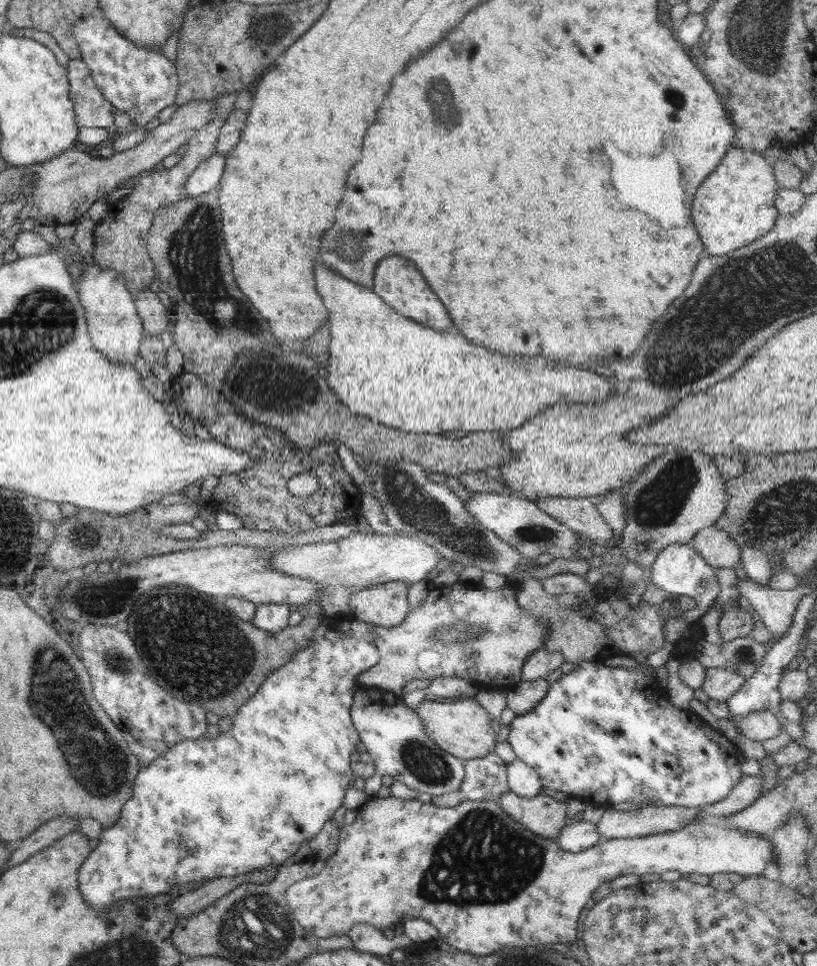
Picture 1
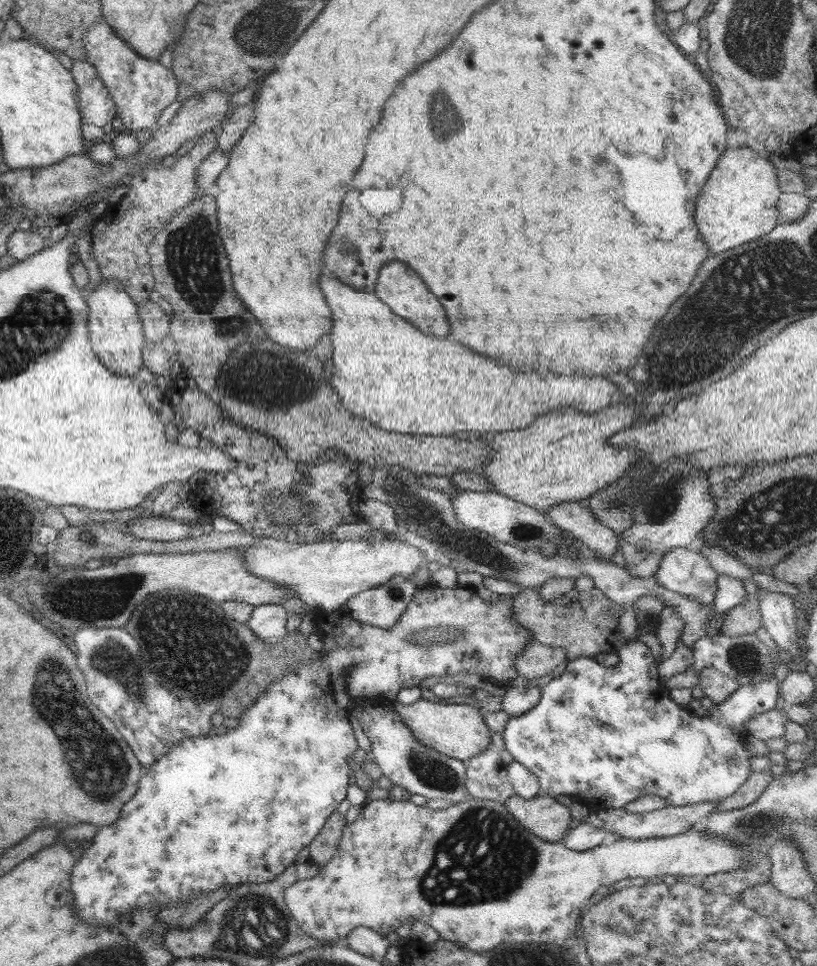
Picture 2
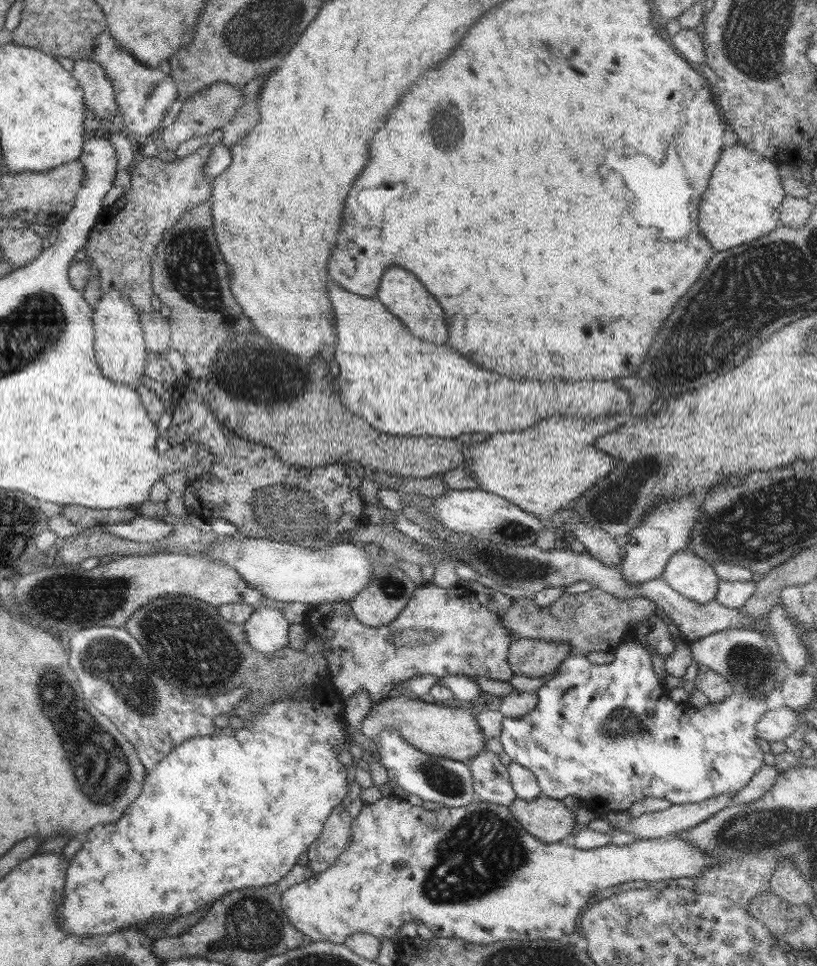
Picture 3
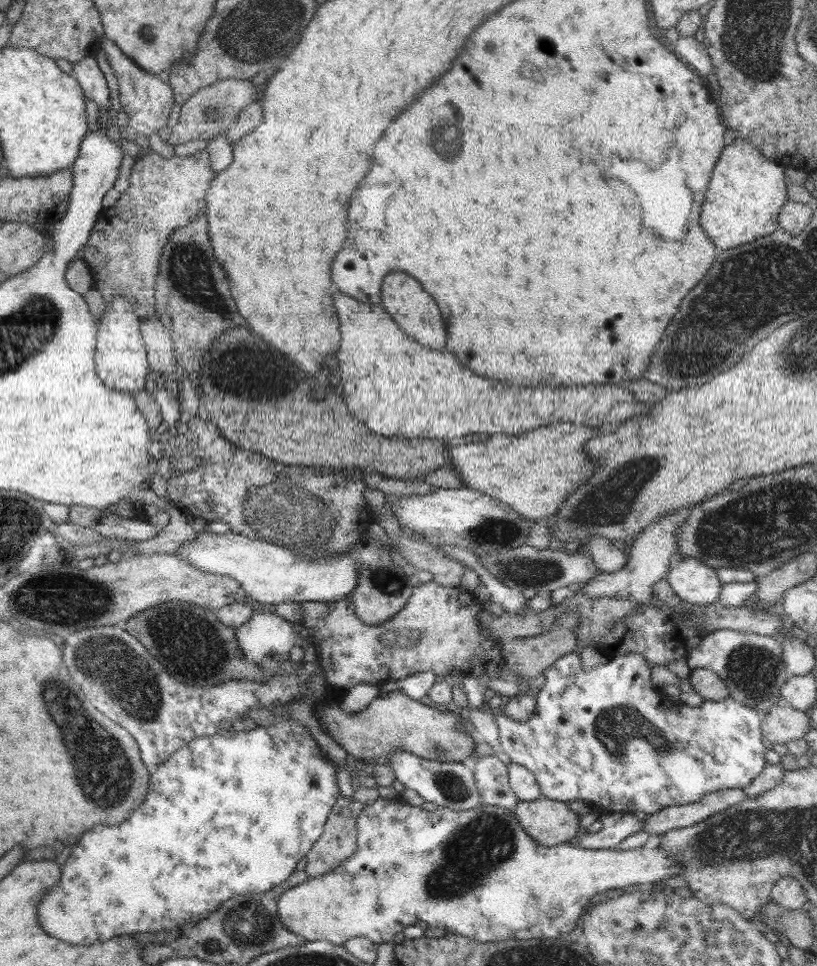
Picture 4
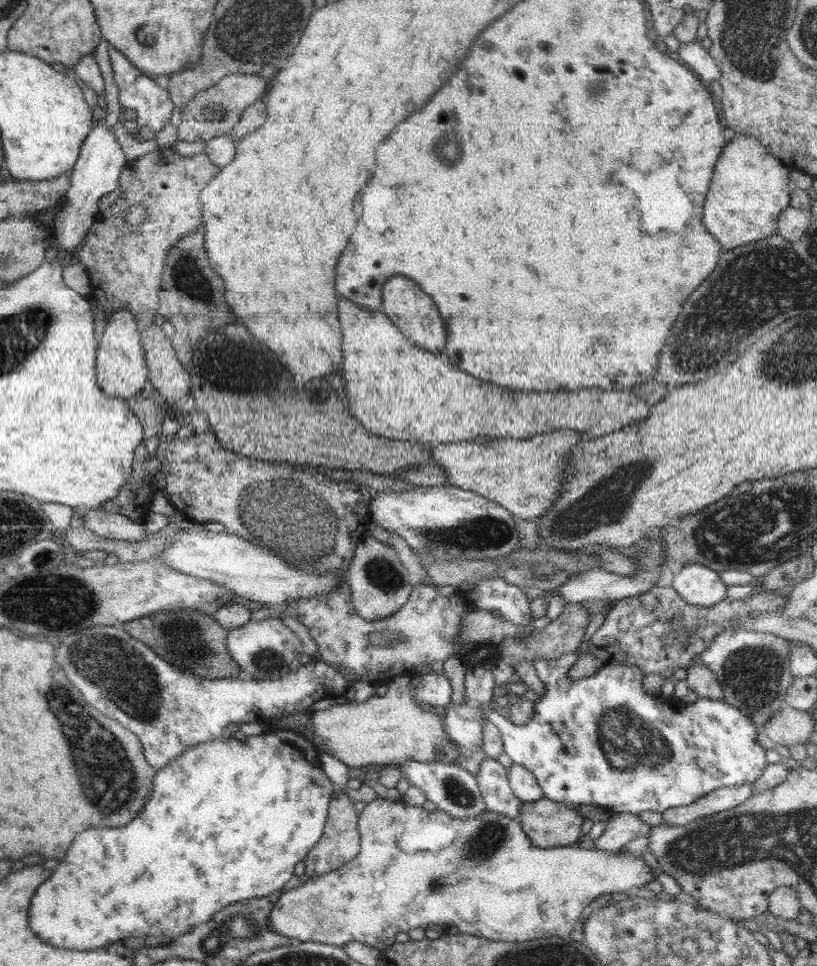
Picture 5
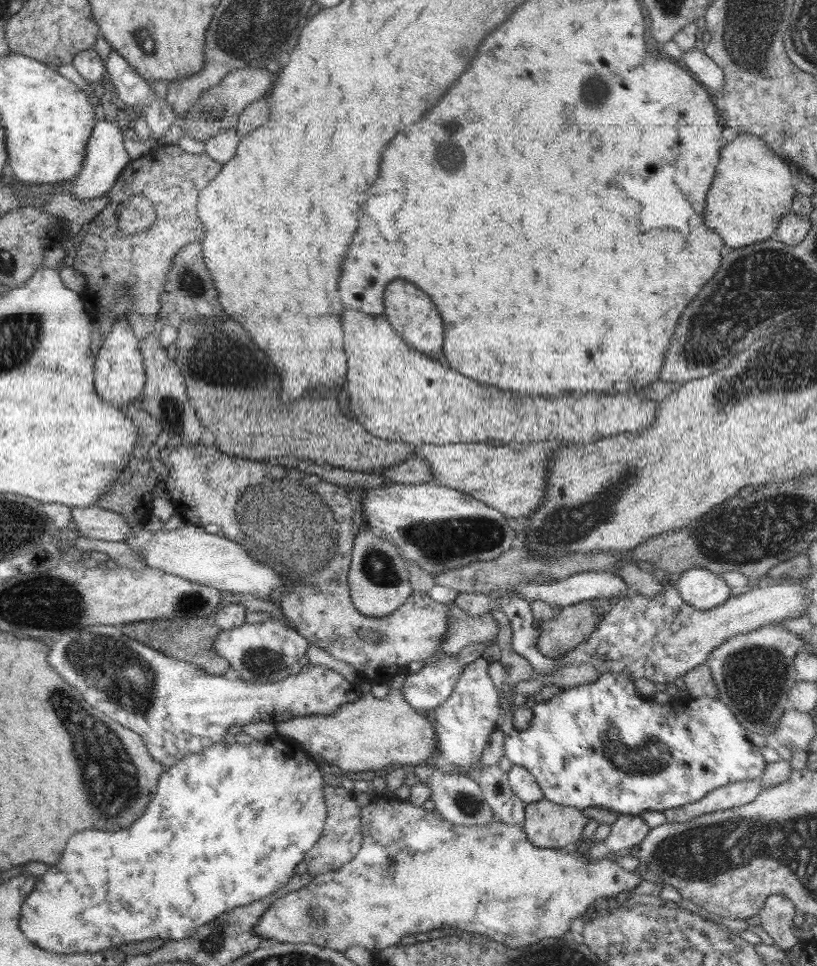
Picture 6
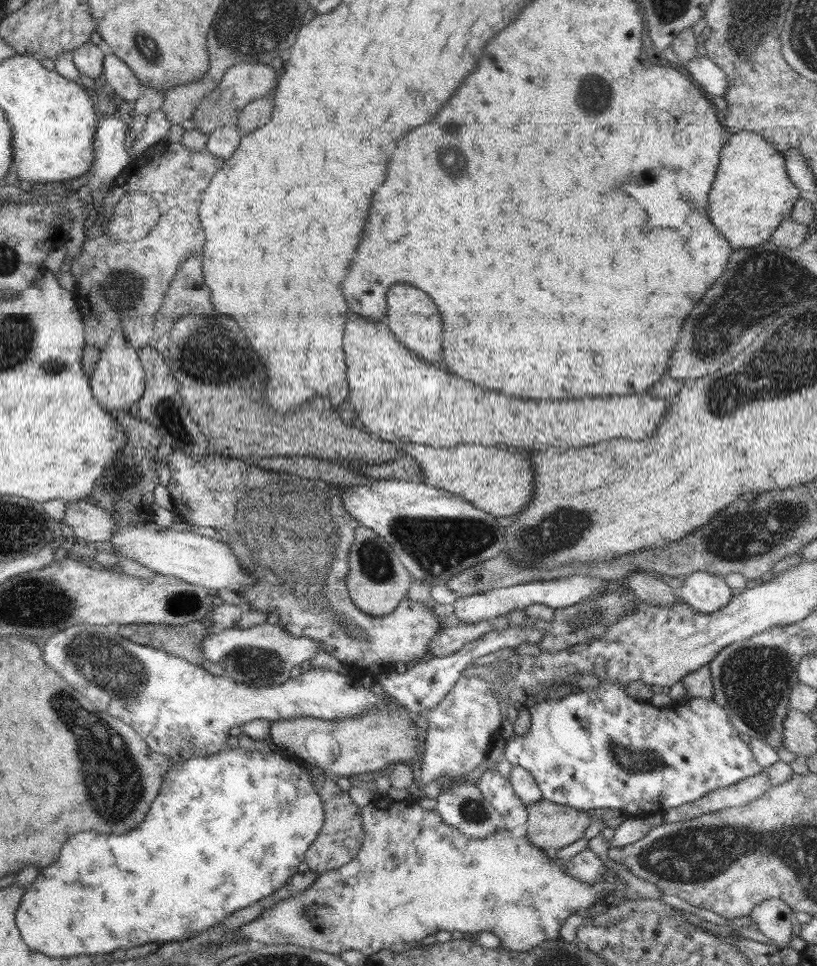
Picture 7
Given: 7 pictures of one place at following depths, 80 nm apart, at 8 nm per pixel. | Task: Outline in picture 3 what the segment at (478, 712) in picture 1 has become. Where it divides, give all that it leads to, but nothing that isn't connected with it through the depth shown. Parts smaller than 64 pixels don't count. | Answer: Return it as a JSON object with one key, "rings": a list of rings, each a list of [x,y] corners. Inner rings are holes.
{"rings":[[[396,695],[383,701],[374,702],[368,714],[362,720],[362,734],[377,745],[381,730],[393,728],[398,734],[418,750],[467,762],[486,750],[486,736],[477,722],[476,716],[461,707],[443,707],[431,699],[412,699],[406,695]]]}

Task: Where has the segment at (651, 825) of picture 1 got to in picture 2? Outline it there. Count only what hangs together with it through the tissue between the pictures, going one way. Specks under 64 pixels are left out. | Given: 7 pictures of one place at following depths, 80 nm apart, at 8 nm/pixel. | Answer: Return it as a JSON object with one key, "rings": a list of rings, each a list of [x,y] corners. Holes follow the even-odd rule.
{"rings":[[[706,801],[686,806],[667,805],[662,809],[656,809],[650,812],[646,811],[643,813],[630,813],[624,808],[610,808],[601,811],[599,818],[604,821],[604,830],[606,830],[610,836],[614,832],[614,834],[619,834],[622,838],[634,840],[670,837],[682,834],[693,828],[694,824],[696,824],[700,818],[710,815],[719,804],[721,804],[721,801]]]}

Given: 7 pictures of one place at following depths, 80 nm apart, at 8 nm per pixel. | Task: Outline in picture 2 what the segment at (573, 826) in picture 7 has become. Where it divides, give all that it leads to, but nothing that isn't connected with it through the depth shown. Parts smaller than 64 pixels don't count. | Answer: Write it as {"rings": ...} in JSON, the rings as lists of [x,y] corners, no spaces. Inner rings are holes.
{"rings":[[[542,793],[530,799],[515,794],[505,802],[505,807],[526,830],[546,842],[561,841],[572,822],[569,806]]]}

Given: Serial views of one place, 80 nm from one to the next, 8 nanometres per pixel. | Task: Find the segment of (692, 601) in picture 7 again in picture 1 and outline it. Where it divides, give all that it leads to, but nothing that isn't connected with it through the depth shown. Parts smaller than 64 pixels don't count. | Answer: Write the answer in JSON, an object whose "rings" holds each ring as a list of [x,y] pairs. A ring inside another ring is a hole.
{"rings":[[[668,544],[660,554],[657,554],[648,574],[652,584],[669,592],[672,596],[682,595],[693,598],[702,608],[702,612],[709,610],[721,589],[713,566],[710,566],[690,544]]]}

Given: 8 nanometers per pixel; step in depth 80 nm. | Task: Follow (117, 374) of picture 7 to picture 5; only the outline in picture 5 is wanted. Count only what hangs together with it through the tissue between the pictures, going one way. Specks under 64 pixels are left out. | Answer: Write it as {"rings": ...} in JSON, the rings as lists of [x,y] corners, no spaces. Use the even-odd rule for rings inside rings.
{"rings":[[[123,308],[106,319],[104,333],[97,346],[96,375],[98,387],[104,395],[112,398],[130,399],[142,394],[149,385],[149,369],[145,361],[145,350],[141,333],[134,315]]]}

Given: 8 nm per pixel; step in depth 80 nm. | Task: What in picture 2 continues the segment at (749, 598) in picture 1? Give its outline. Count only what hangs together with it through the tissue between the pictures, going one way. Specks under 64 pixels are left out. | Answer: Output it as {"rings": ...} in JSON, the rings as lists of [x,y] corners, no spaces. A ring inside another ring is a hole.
{"rings":[[[761,589],[759,592],[759,611],[763,627],[770,638],[778,644],[780,651],[786,651],[799,660],[800,649],[797,637],[798,609],[794,605],[795,596],[770,592]]]}

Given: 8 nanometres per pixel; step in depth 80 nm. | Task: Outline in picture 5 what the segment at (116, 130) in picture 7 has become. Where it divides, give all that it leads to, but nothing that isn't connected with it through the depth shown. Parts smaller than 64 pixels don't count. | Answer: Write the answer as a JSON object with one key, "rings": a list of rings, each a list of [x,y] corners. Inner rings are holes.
{"rings":[[[99,120],[84,139],[78,161],[70,172],[71,185],[65,194],[66,205],[50,221],[50,229],[53,232],[52,243],[56,247],[64,248],[64,252],[72,252],[82,242],[82,238],[86,236],[87,230],[98,214],[98,201],[108,192],[119,188],[119,178],[127,162],[114,132]]]}

